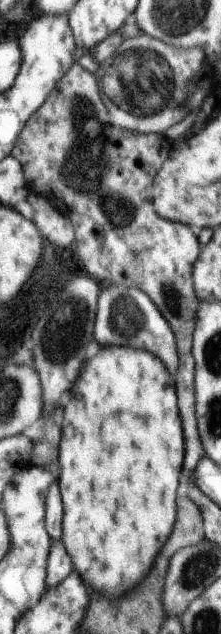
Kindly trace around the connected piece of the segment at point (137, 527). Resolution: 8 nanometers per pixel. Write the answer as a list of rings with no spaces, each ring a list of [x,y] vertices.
[[[105,347],[105,349],[99,349],[97,351],[97,355],[89,361],[89,365],[87,365],[87,369],[81,373],[81,377],[79,377],[79,381],[77,381],[77,385],[71,389],[71,399],[69,399],[69,403],[65,405],[65,409],[63,409],[63,423],[61,423],[61,429],[63,429],[63,437],[61,437],[61,449],[59,449],[59,465],[61,465],[61,475],[59,475],[59,485],[61,485],[61,497],[63,497],[63,514],[62,519],[62,542],[66,547],[67,553],[73,562],[73,567],[75,567],[75,571],[81,575],[81,579],[91,587],[91,589],[95,589],[95,591],[99,591],[103,597],[107,597],[107,599],[121,599],[123,595],[127,595],[125,591],[131,591],[145,575],[147,575],[147,571],[153,567],[153,561],[155,561],[155,557],[157,557],[157,553],[161,551],[161,547],[163,547],[163,543],[167,543],[167,537],[171,535],[171,531],[173,531],[173,523],[175,523],[175,497],[177,497],[177,487],[179,487],[179,475],[181,475],[181,467],[183,467],[183,443],[185,443],[185,439],[183,439],[183,429],[181,429],[181,419],[179,419],[179,409],[177,409],[177,395],[175,395],[176,385],[173,385],[173,377],[171,374],[161,365],[161,360],[155,356],[151,352],[147,350],[142,350],[141,348],[137,349],[127,349],[127,347]]]

